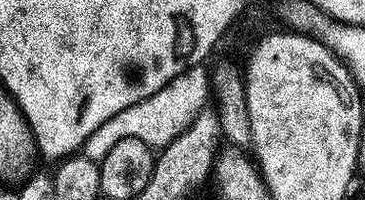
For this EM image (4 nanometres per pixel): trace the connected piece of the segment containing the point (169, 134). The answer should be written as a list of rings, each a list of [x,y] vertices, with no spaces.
[[[203,64],[190,66],[185,72],[181,72],[181,76],[169,80],[169,84],[165,84],[165,88],[153,92],[153,96],[149,96],[145,100],[125,108],[125,112],[117,112],[117,116],[105,120],[105,124],[101,124],[101,128],[97,128],[97,132],[93,132],[93,136],[87,138],[86,157],[100,163],[109,152],[109,148],[113,148],[113,144],[117,144],[117,140],[126,138],[141,140],[152,148],[168,146],[173,139],[181,136],[181,132],[185,132],[185,128],[189,128],[193,124],[193,120],[202,110],[208,109],[209,99],[213,94],[213,78],[209,70],[206,70],[207,68]]]

